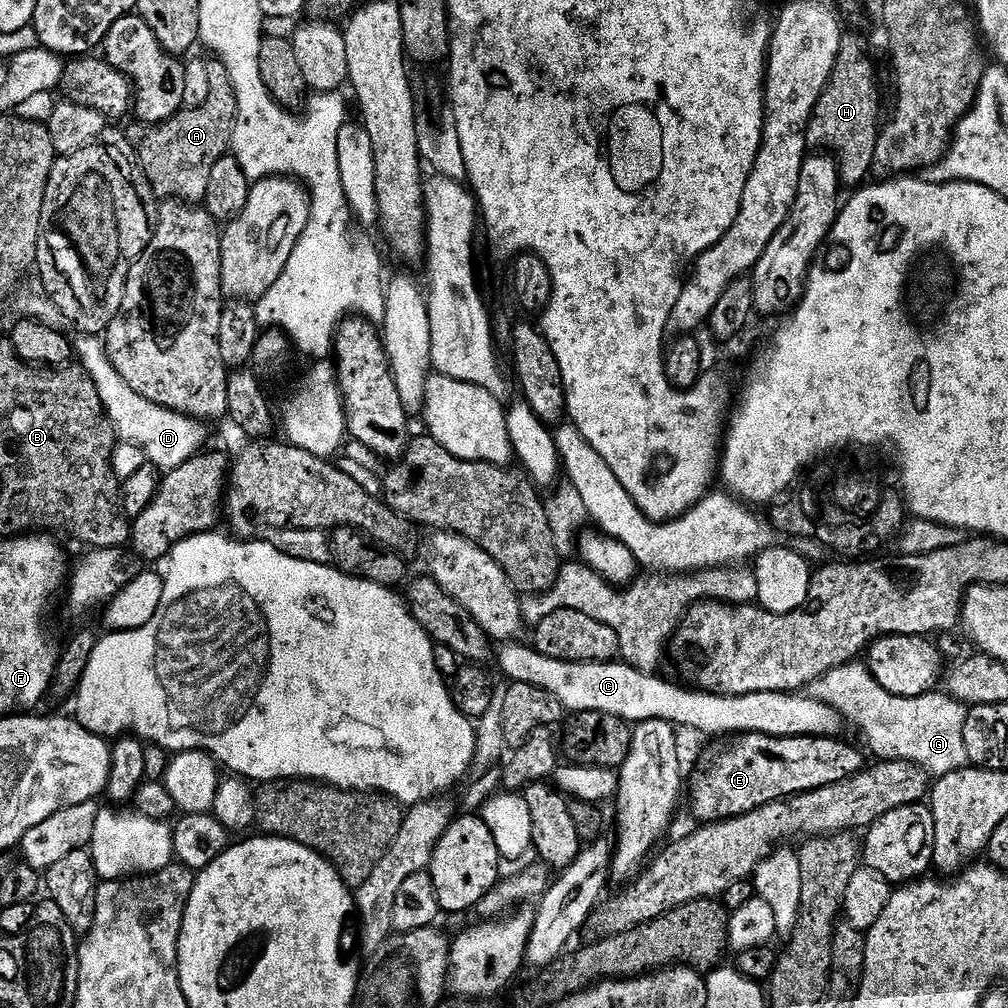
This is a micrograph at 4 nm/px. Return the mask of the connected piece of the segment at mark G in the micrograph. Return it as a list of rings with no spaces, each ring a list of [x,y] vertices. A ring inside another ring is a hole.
[[[853,662],[840,664],[834,670],[830,670],[823,678],[811,685],[810,692],[817,700],[829,704],[836,710],[844,722],[860,728],[865,742],[868,743],[867,751],[869,753],[872,751],[877,761],[905,760],[923,768],[925,772],[936,778],[956,772],[969,763],[964,741],[964,727],[969,709],[943,691],[933,690],[918,698],[895,696],[882,690],[882,686],[878,686],[867,663]]]

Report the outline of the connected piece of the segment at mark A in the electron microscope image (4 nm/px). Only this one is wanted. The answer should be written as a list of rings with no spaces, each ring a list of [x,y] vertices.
[[[212,58],[207,63],[206,71],[210,81],[210,94],[206,102],[197,108],[184,108],[169,120],[151,125],[147,129],[148,133],[141,140],[138,140],[140,147],[139,165],[147,169],[148,182],[155,185],[157,197],[182,200],[186,204],[199,205],[206,198],[210,172],[214,169],[214,164],[222,157],[229,155],[232,131],[236,125],[234,86],[230,82],[230,70],[226,70],[226,66],[221,60]]]

